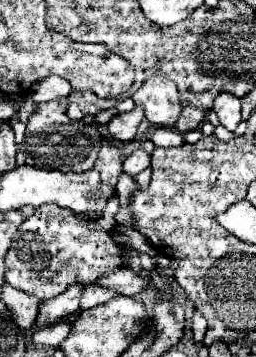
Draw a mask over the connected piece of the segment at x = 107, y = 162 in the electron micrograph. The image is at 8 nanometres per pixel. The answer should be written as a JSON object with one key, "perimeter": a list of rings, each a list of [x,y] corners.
{"perimeter":[[[101,138],[101,148],[97,154],[97,160],[93,164],[93,168],[101,174],[101,182],[111,186],[115,190],[117,186],[117,178],[121,174],[121,164],[123,158],[129,156],[135,148],[141,148],[139,140],[133,142],[125,142],[125,144],[111,144],[107,138]]]}

